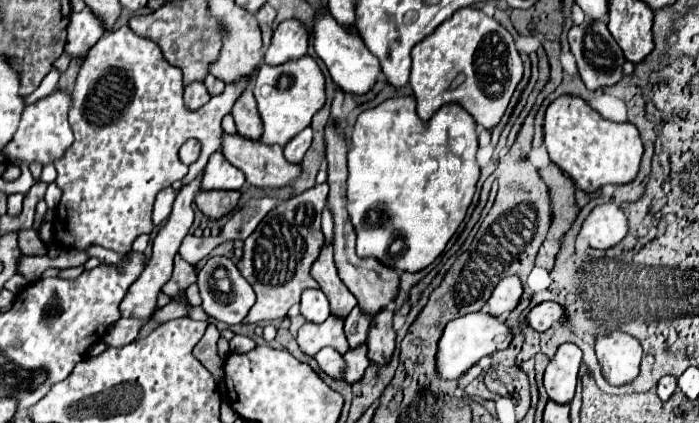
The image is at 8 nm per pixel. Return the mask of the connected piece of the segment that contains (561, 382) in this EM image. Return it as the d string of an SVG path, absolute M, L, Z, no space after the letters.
M563 343L545 369L545 389L551 401L571 403L581 365L581 349L573 343Z

